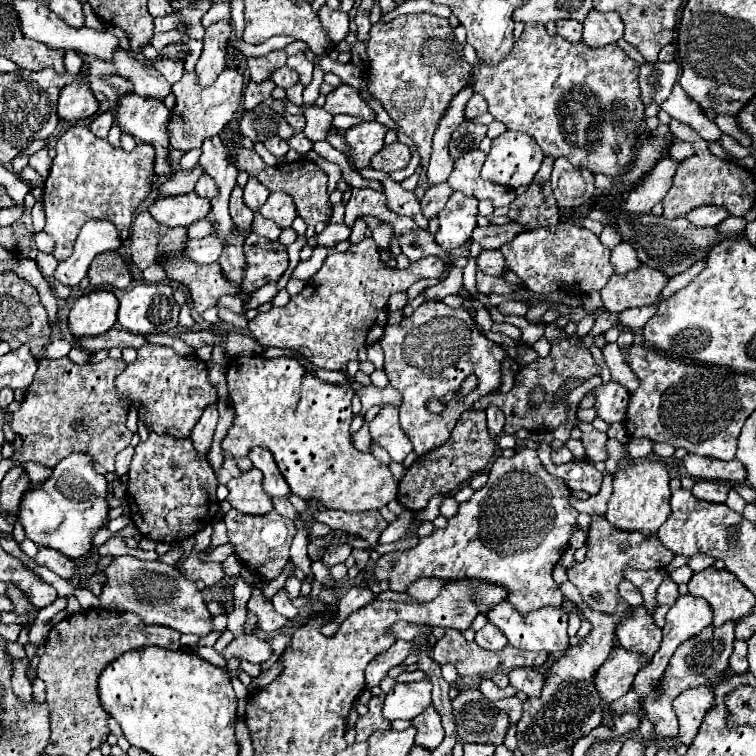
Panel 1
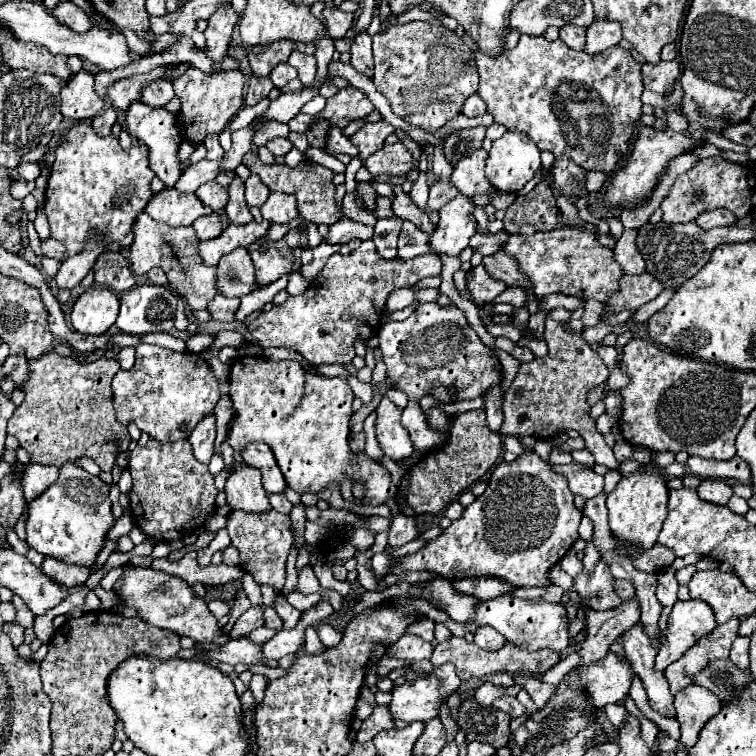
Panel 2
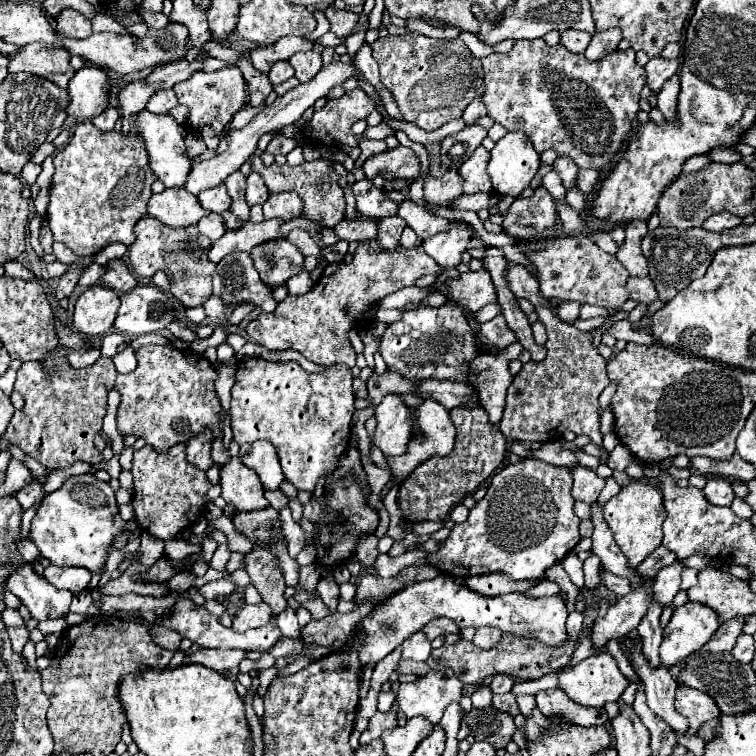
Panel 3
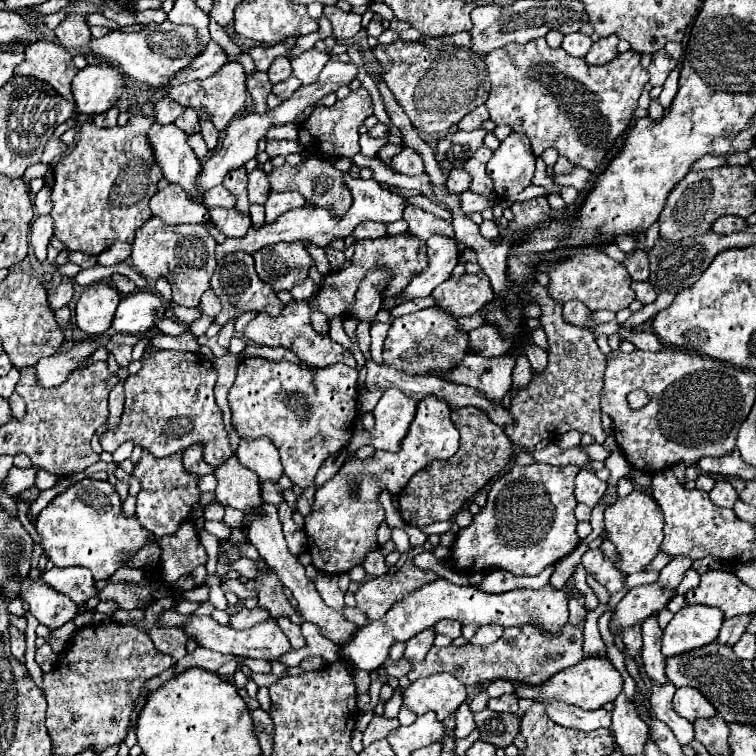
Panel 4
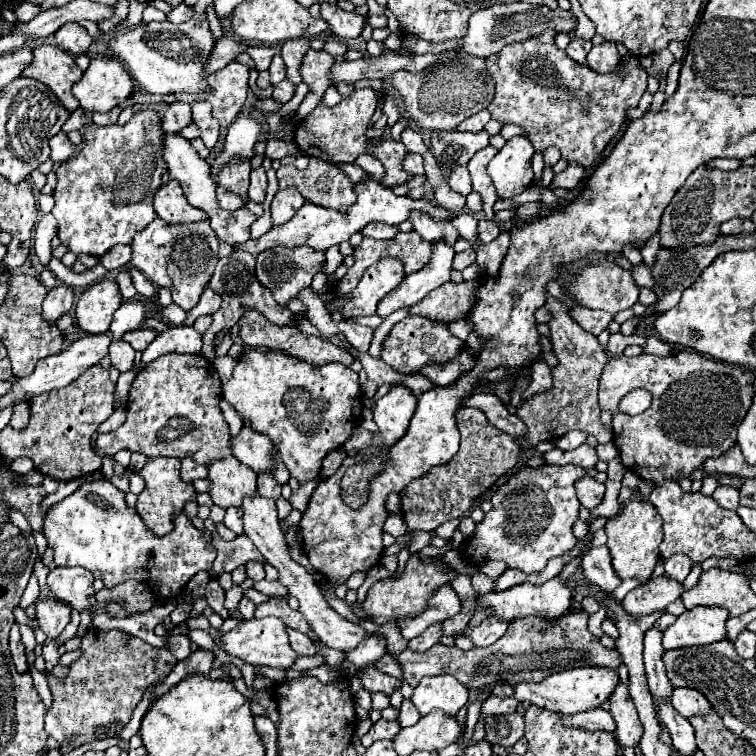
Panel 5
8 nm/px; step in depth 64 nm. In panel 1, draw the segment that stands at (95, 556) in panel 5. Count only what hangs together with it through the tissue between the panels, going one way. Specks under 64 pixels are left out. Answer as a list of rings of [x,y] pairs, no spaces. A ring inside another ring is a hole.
[[[76,452],[56,464],[50,478],[24,492],[18,520],[26,530],[26,538],[38,546],[50,546],[68,558],[80,558],[90,554],[92,532],[106,524],[106,514],[106,478],[94,470],[94,460],[88,452]]]

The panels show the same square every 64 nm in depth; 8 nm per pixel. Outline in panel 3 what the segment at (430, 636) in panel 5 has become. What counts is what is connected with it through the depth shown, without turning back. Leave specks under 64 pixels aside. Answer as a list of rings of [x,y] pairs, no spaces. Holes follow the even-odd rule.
[[[416,632],[416,636],[408,636],[408,640],[404,640],[400,644],[402,648],[402,658],[404,660],[416,660],[416,662],[424,662],[428,660],[432,648],[430,642],[426,640],[424,632]]]

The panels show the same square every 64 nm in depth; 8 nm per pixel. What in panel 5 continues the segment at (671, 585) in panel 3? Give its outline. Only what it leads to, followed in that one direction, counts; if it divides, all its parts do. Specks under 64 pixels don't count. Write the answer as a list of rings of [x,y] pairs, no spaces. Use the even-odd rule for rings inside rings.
[[[676,554],[676,556],[672,556],[672,558],[668,558],[668,560],[664,562],[664,576],[682,582],[682,580],[688,576],[692,564],[694,564],[694,562],[692,562],[688,556]]]

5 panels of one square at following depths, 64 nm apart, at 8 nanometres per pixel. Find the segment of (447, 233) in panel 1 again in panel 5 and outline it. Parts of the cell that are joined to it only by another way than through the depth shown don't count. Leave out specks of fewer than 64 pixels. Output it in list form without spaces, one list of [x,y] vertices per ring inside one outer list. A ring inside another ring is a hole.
[[[444,240],[432,242],[432,260],[416,274],[406,276],[400,288],[396,288],[396,292],[390,292],[388,296],[384,296],[376,312],[386,318],[388,314],[392,314],[402,306],[418,304],[428,292],[432,292],[440,284],[446,284],[450,280],[454,254],[456,254],[454,248],[450,244],[444,244]]]

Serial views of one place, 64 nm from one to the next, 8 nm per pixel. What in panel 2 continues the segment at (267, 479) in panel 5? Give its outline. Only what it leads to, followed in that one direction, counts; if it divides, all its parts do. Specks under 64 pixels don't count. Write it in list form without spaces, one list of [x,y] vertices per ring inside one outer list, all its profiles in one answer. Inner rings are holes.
[[[272,494],[272,496],[270,496],[270,504],[272,504],[274,510],[278,510],[278,512],[282,512],[282,514],[290,514],[292,508],[294,508],[284,494]]]

